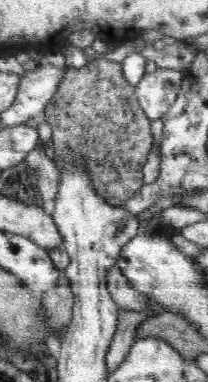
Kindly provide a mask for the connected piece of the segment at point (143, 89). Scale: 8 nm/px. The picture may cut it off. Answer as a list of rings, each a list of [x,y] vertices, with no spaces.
[[[157,68],[140,79],[135,86],[135,95],[150,120],[161,118],[176,100],[183,75],[181,70]]]

